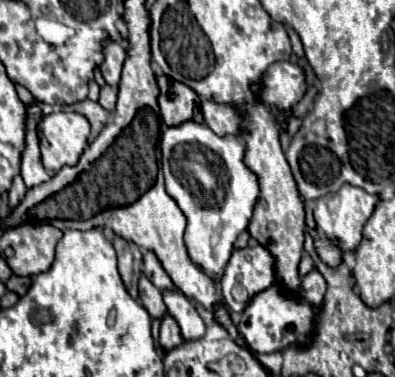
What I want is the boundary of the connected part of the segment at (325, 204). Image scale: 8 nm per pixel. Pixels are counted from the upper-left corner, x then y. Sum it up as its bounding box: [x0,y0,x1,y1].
[313,185,379,253]

